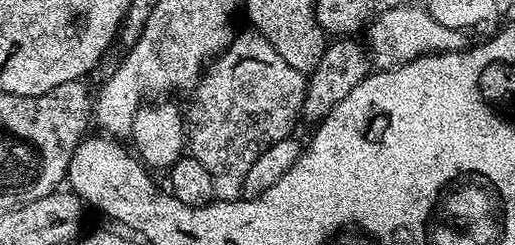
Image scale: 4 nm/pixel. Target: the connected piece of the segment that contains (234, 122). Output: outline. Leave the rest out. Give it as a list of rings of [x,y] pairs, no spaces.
[[[241,34],[237,38],[237,54],[241,59],[233,62],[233,54],[229,50],[225,50],[213,63],[209,66],[209,71],[202,76],[197,82],[197,91],[193,94],[193,103],[189,106],[189,114],[187,110],[187,150],[195,160],[199,160],[199,164],[203,164],[203,168],[207,168],[207,172],[211,175],[211,188],[213,189],[214,199],[223,202],[235,202],[241,198],[241,189],[243,188],[243,180],[247,176],[247,172],[251,172],[251,164],[255,164],[255,160],[259,160],[259,156],[263,152],[267,152],[267,148],[271,148],[271,144],[275,144],[279,140],[290,137],[294,133],[293,125],[297,122],[297,114],[302,113],[305,103],[305,87],[307,85],[306,75],[301,74],[295,68],[291,68],[291,64],[283,61],[268,44],[262,45],[262,50],[258,52],[257,58],[245,58],[253,50],[253,42],[247,35]]]

